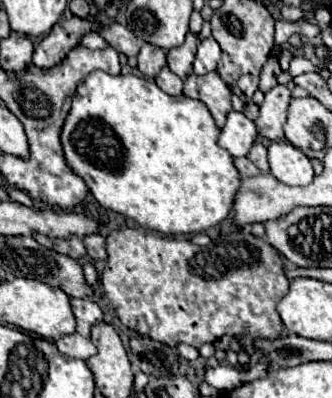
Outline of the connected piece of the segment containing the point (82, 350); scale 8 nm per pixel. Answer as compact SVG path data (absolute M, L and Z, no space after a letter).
M79 333L63 335L61 339L55 341L55 345L57 345L57 349L59 349L63 355L75 357L75 359L83 359L83 361L87 361L91 355L97 353L95 345L93 345L87 337L79 335Z

